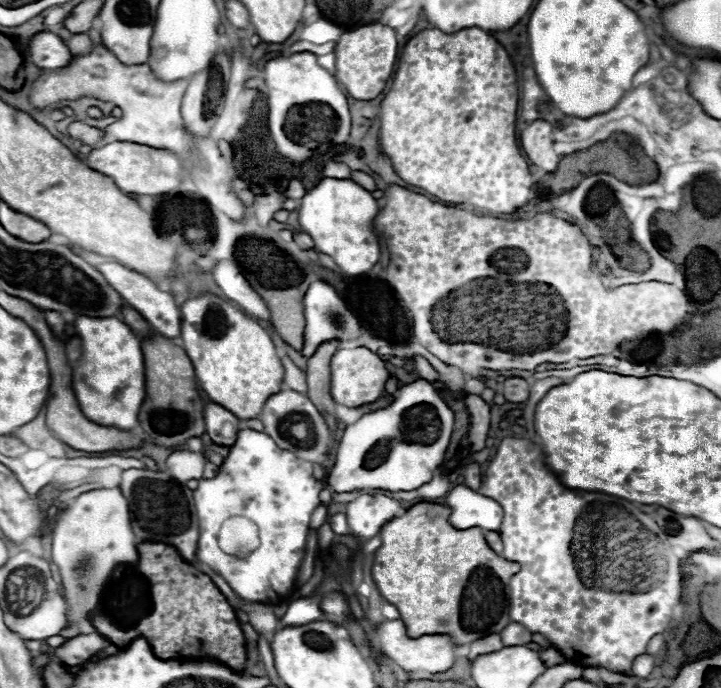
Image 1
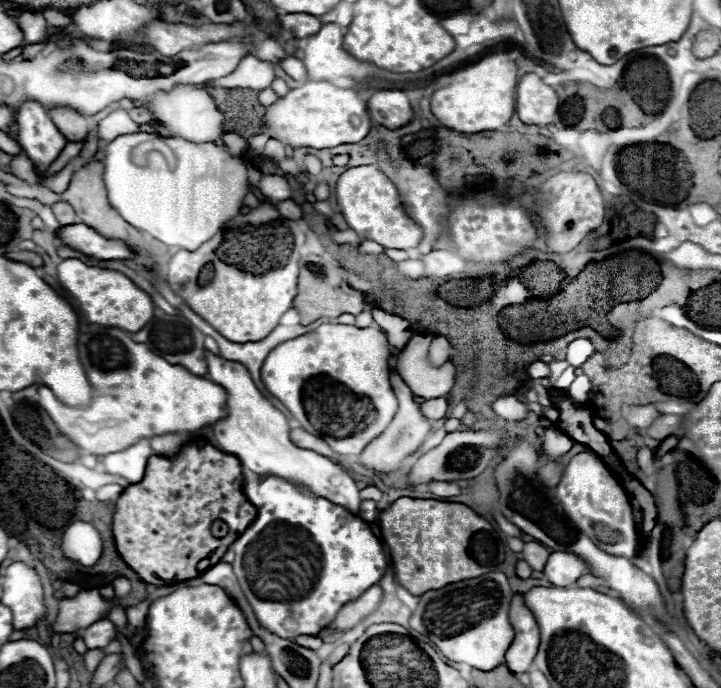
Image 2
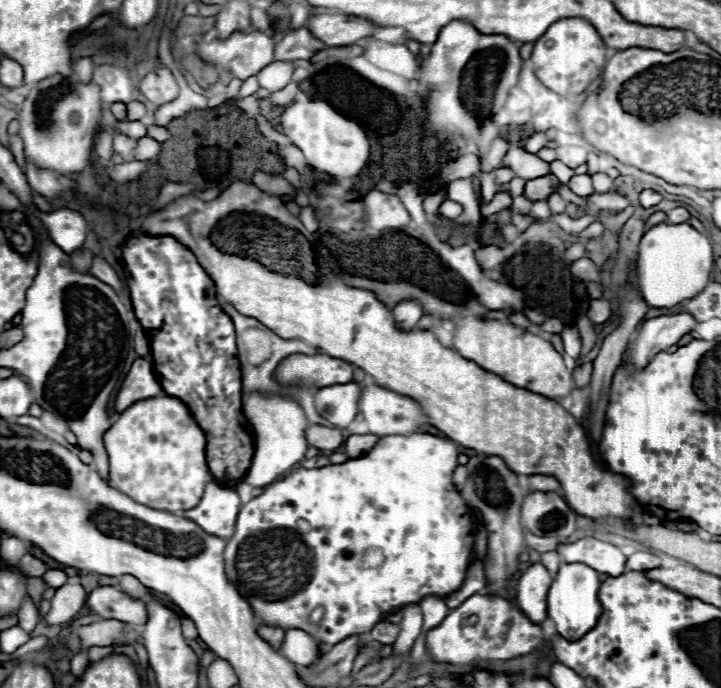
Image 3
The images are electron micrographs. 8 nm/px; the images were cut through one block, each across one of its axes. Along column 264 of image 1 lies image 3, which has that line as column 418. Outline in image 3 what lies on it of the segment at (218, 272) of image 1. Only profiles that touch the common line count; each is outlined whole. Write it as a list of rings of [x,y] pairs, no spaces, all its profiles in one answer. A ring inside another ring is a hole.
[[[406,300],[392,308],[392,318],[394,318],[394,324],[398,330],[408,332],[408,330],[414,330],[418,320],[422,318],[422,308],[414,300]]]

